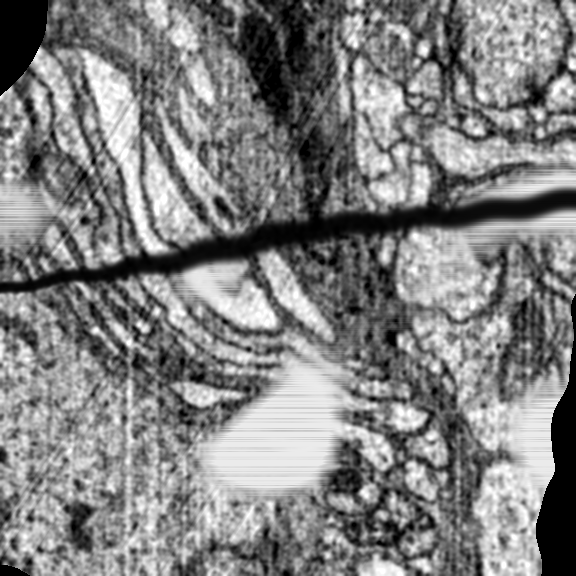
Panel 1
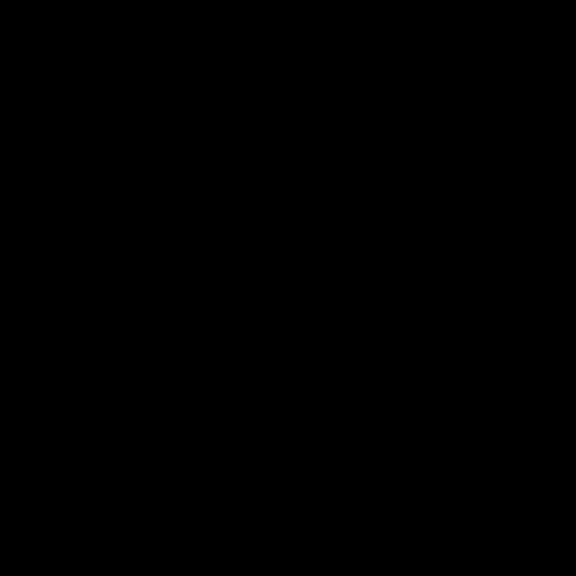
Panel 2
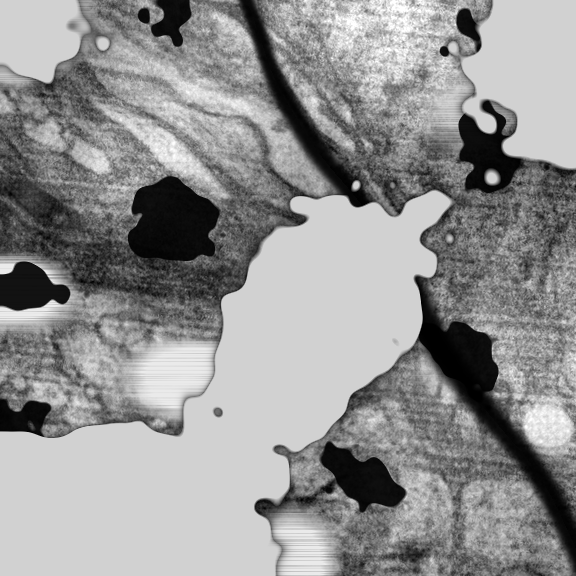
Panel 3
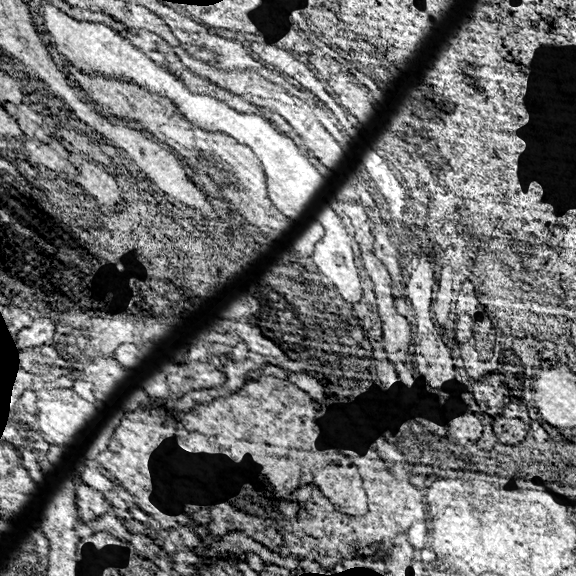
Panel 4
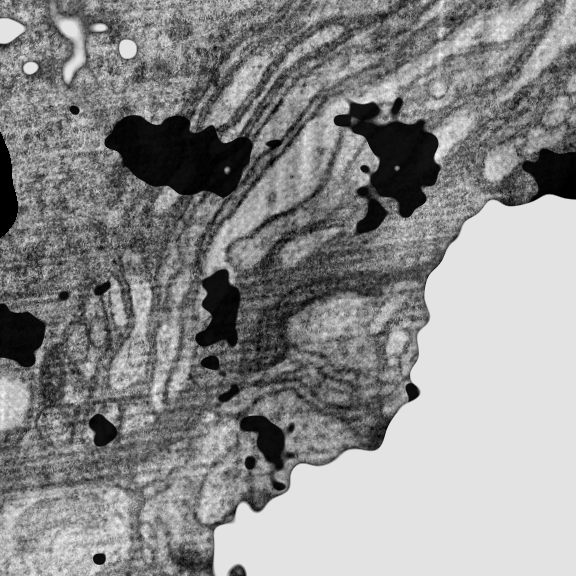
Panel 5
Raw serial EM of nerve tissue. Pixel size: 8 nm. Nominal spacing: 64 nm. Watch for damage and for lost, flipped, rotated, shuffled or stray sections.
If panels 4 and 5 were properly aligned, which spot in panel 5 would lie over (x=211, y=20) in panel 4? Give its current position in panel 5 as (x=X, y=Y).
(x=381, y=6)

